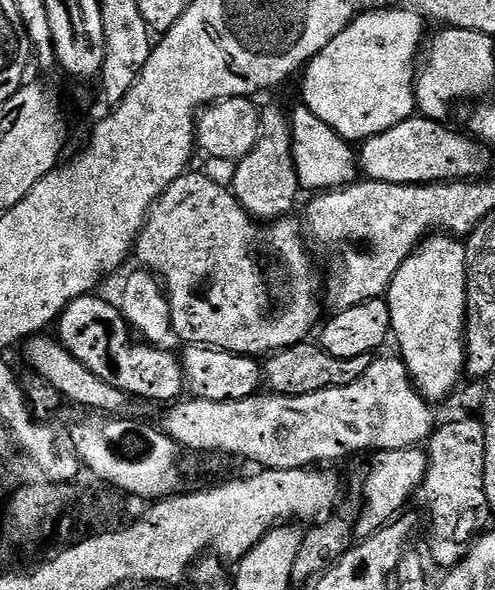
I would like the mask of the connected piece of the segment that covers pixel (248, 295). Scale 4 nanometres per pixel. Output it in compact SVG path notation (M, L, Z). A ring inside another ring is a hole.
M187 171L181 177L169 185L162 193L162 196L154 202L142 230L138 232L136 242L136 257L143 270L149 271L160 278L164 286L164 292L170 298L170 327L175 338L179 337L186 345L207 345L213 349L223 349L229 353L239 353L245 357L255 359L265 358L271 353L277 353L280 349L287 349L293 345L303 344L310 333L310 328L318 321L318 285L310 278L310 269L306 265L294 265L290 269L290 277L286 277L286 260L291 257L298 261L302 257L302 237L303 230L300 228L300 221L297 216L287 215L278 218L277 221L270 223L259 223L249 213L244 211L244 207L234 197L229 188L217 185L210 177L205 177L202 173Z

